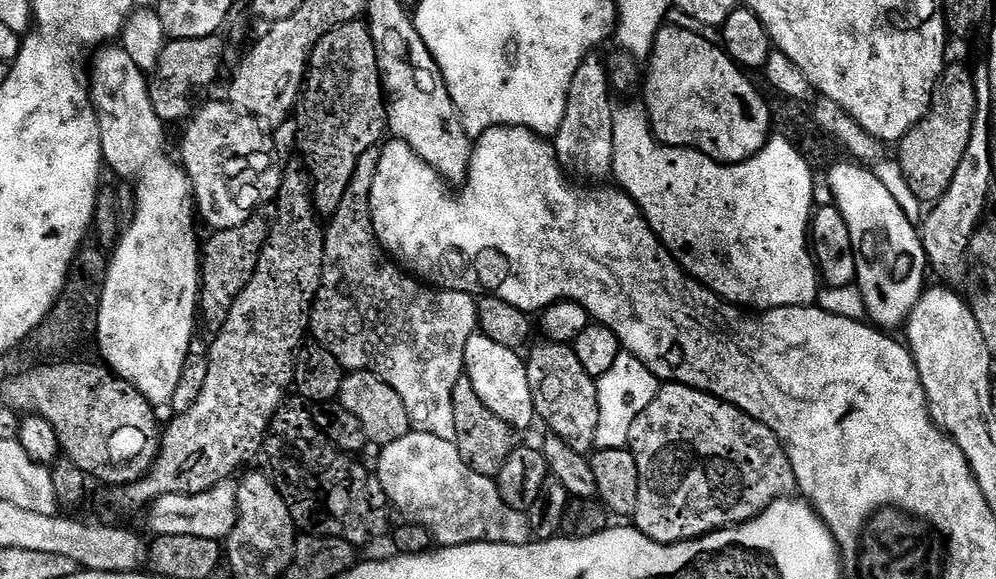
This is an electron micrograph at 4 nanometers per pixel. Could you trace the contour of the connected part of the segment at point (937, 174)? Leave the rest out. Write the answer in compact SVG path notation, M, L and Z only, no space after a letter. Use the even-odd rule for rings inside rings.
M941 73L940 81L933 88L931 108L899 141L899 171L921 202L935 202L946 194L968 144L973 143L972 123L976 120L978 88L976 84L968 88L971 81L956 80L956 76Z

